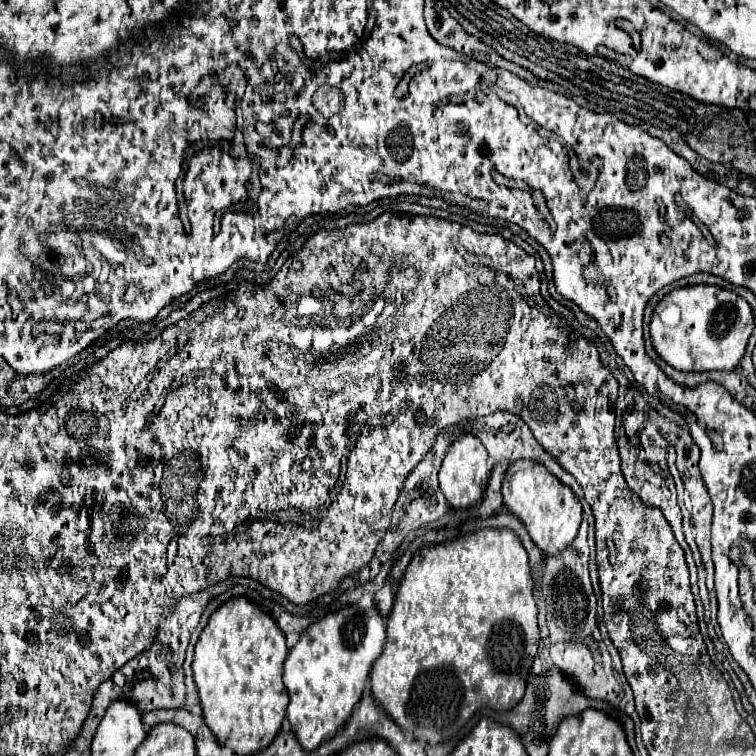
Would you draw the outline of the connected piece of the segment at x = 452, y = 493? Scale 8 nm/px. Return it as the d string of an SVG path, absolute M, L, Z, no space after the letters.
M461 434L447 450L443 458L443 466L439 470L439 488L445 494L447 502L453 508L469 508L477 504L485 492L489 480L489 466L487 466L487 450L479 438L473 434Z

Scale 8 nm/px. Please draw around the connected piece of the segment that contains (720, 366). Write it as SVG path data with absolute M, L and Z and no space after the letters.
M699 284L673 290L657 304L651 320L651 342L657 354L681 372L733 372L745 356L753 330L753 310L741 296Z

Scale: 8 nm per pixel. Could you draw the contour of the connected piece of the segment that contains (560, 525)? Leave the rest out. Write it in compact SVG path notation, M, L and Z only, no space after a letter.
M517 460L509 466L503 480L503 502L511 514L521 518L535 546L549 556L563 552L575 540L583 518L581 504L571 488L561 484L543 464L537 464L535 460Z

